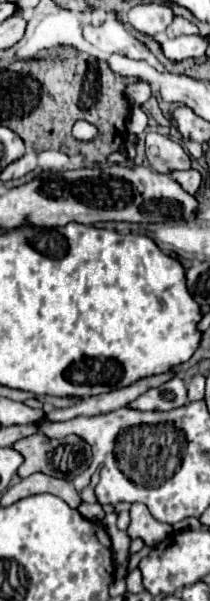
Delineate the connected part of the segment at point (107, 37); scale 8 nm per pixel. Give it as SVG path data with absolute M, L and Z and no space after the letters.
M108 18L102 26L84 26L84 38L102 52L118 52L128 58L148 58L150 50L146 44L136 40L128 28L116 18Z

